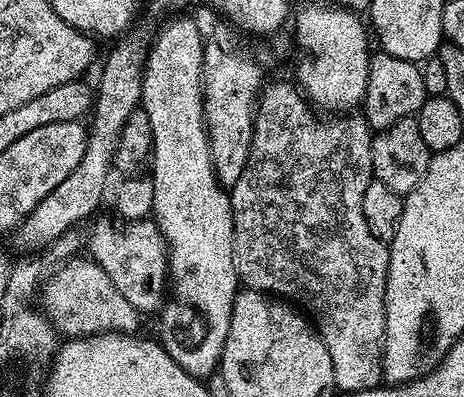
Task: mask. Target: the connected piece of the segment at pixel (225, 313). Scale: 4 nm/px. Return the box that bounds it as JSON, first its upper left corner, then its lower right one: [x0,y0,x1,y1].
[140,16,242,380]

